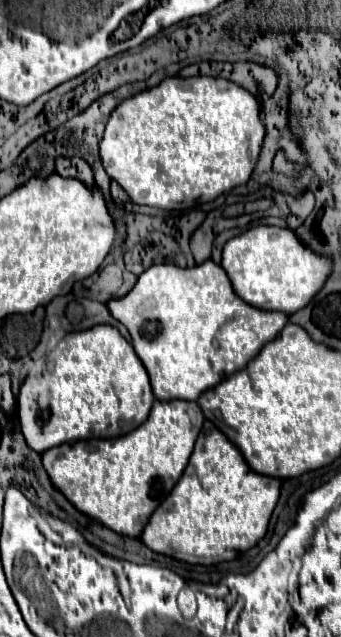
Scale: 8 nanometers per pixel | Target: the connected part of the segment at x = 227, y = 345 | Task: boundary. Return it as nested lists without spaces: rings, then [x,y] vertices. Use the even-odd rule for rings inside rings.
[[[213,260],[195,268],[177,268],[173,264],[155,264],[139,276],[135,288],[119,300],[109,302],[111,314],[129,330],[131,344],[143,362],[157,400],[197,400],[201,392],[217,386],[221,378],[243,370],[287,324],[287,314],[265,312],[243,302],[231,288],[225,270]]]

